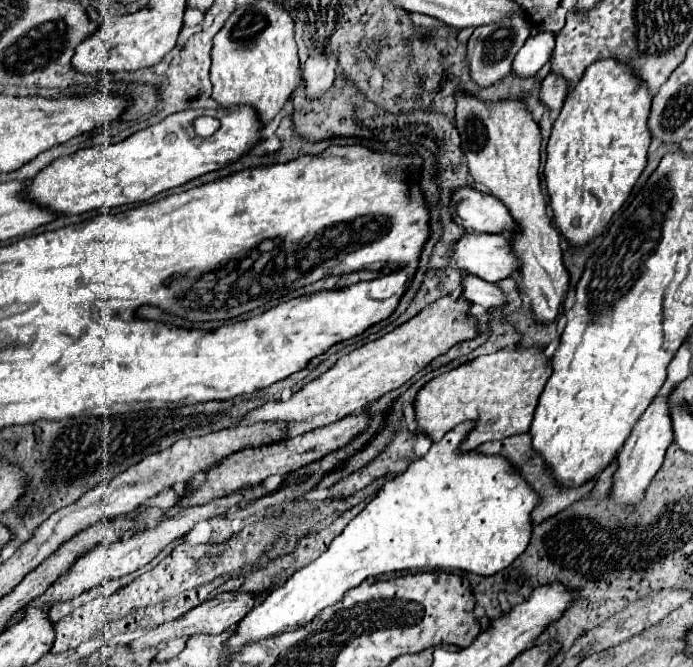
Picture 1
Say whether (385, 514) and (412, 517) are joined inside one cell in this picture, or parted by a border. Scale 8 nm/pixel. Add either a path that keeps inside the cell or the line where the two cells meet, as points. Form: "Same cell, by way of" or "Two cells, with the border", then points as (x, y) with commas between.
Same cell, by way of (398, 511)

